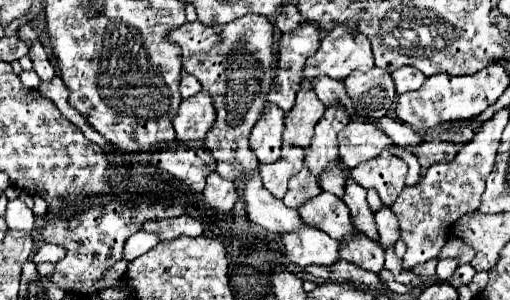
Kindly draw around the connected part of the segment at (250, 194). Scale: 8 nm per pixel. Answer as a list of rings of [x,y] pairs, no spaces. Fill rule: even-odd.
[[[250,172],[248,178],[244,176],[244,180],[246,180],[244,184],[246,212],[254,224],[266,228],[268,232],[276,232],[276,234],[296,232],[302,226],[306,226],[298,210],[284,206],[282,200],[270,196],[270,192],[262,188],[260,176],[256,172]]]

